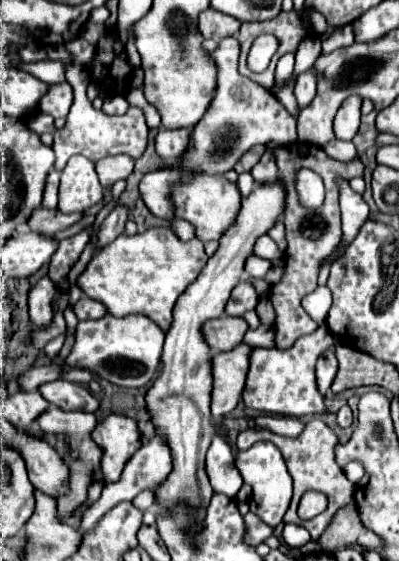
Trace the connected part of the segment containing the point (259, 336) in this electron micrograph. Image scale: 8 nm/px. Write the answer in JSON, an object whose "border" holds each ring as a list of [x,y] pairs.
{"border":[[[258,326],[256,330],[248,330],[246,332],[246,338],[244,338],[246,344],[250,346],[264,346],[264,348],[272,348],[276,346],[276,332],[272,326]]]}

